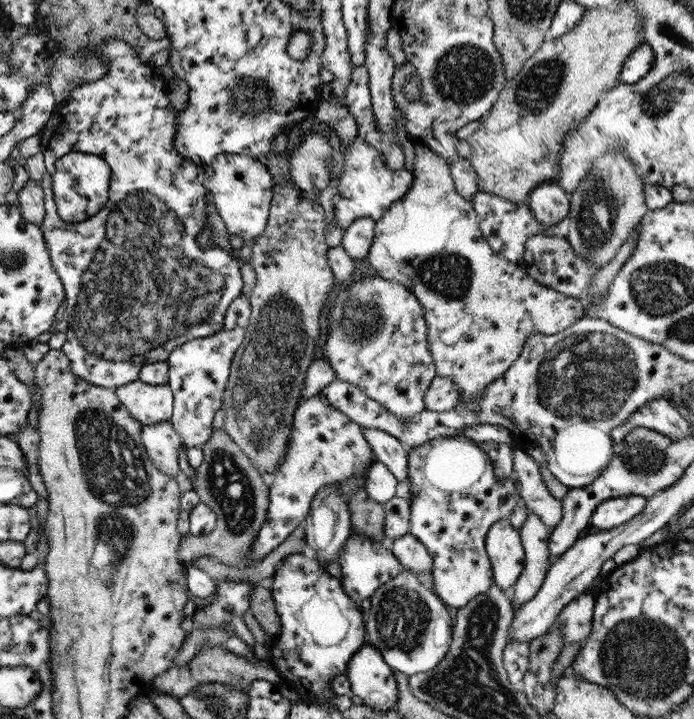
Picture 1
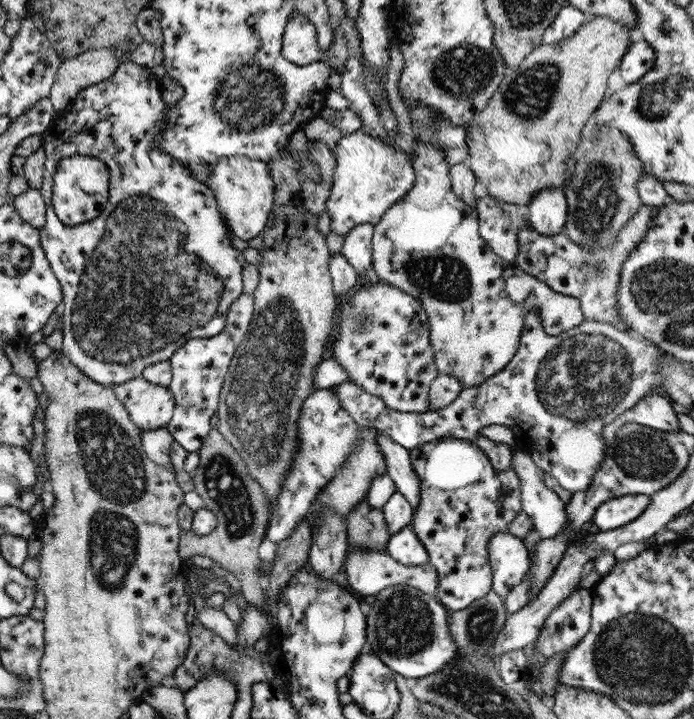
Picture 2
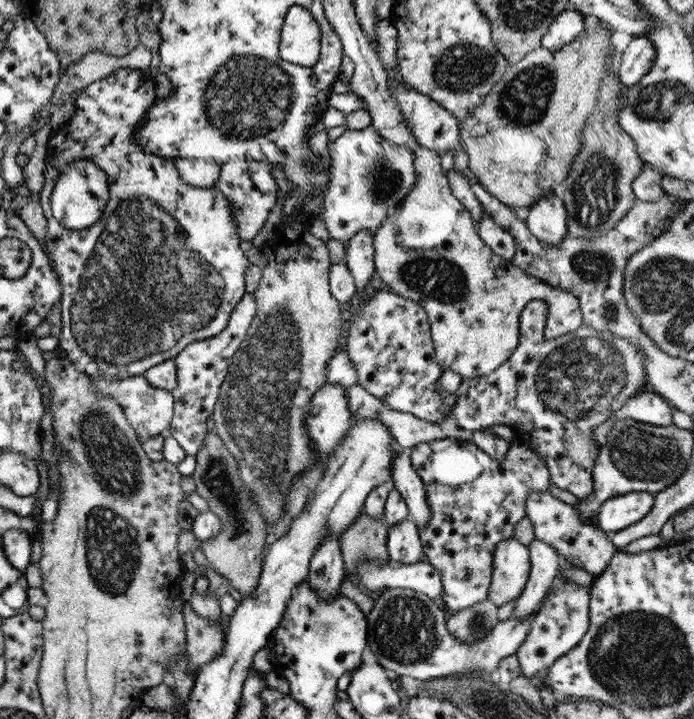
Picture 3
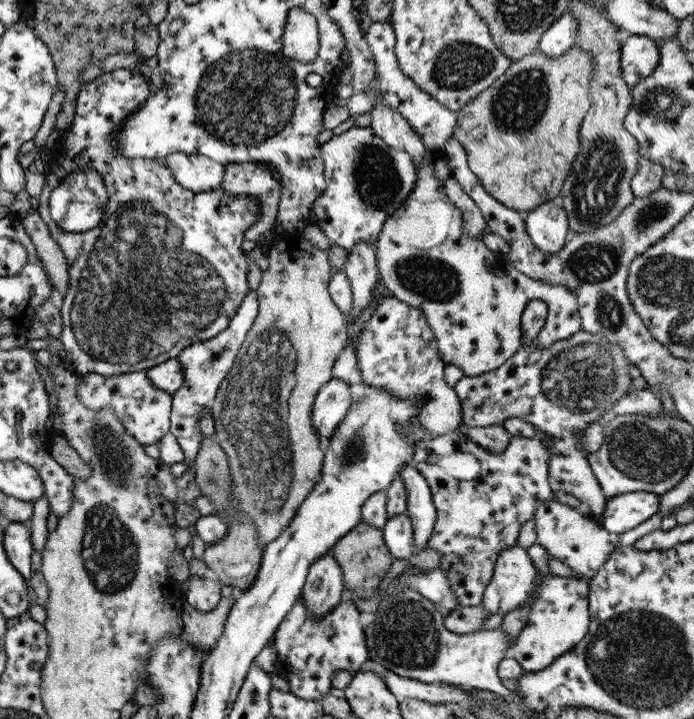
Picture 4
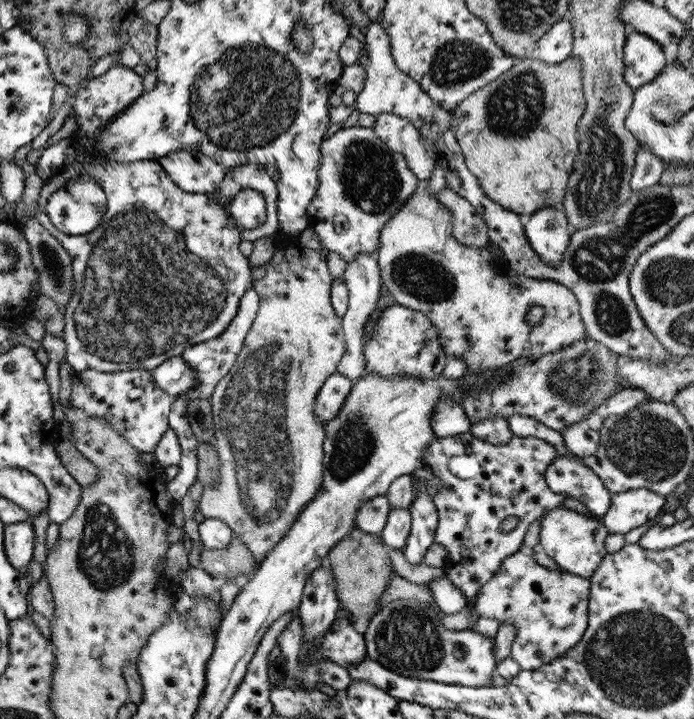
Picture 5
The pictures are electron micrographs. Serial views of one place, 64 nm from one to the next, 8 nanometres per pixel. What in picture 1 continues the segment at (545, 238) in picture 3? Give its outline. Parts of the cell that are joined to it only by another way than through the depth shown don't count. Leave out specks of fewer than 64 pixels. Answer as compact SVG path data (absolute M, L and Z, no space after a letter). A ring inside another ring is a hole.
M545 181L535 186L525 200L533 218L545 228L555 226L569 210L568 193L556 183Z

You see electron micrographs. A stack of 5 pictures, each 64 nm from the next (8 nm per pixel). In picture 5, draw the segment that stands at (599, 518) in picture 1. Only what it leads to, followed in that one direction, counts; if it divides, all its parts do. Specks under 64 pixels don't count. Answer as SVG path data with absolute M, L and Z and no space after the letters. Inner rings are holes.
M640 488L620 493L611 493L609 508L600 523L611 534L625 534L632 528L659 517L664 496Z

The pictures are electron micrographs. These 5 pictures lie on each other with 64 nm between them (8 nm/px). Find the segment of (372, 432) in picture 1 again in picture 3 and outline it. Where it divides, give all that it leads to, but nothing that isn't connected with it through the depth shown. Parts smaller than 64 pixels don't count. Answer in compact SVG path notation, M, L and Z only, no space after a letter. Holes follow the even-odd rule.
M395 446L395 454L391 458L391 468L389 468L389 478L407 506L407 519L412 520L418 532L421 532L429 524L431 511L427 507L427 497L425 497L425 487L423 481L413 469L408 456L408 451Z

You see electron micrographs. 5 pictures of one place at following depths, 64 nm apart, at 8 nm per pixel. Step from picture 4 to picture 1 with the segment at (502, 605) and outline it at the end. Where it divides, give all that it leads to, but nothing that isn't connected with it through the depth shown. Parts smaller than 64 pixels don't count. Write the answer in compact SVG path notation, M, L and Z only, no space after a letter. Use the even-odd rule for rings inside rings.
M499 520L489 528L484 538L484 551L488 556L489 566L492 569L492 579L495 586L509 596L512 586L524 568L524 552L517 530L511 528L508 520ZM588 590L573 597L559 611L553 624L559 626L563 632L563 645L583 641L591 632L592 610L595 604L593 593Z

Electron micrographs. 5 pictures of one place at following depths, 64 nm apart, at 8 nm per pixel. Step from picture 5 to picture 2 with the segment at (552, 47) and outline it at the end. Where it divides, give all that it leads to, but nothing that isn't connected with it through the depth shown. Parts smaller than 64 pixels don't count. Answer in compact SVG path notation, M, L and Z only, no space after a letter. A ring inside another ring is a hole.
M569 4L561 6L559 12L554 16L554 19L549 23L549 26L543 31L541 39L542 44L557 44L573 36L575 30L583 24L587 16L573 8Z

